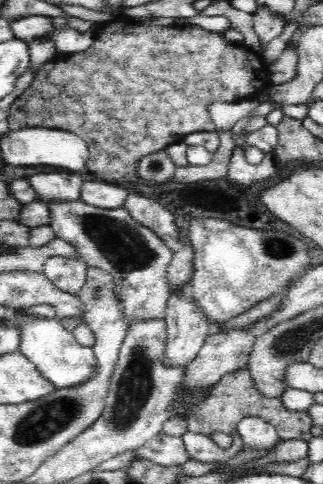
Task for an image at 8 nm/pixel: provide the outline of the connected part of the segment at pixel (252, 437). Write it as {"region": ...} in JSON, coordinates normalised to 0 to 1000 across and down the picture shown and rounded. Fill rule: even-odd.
{"region":[[[759,862],[734,878],[752,913],[752,928],[836,928],[870,911],[858,886],[820,866]]]}

